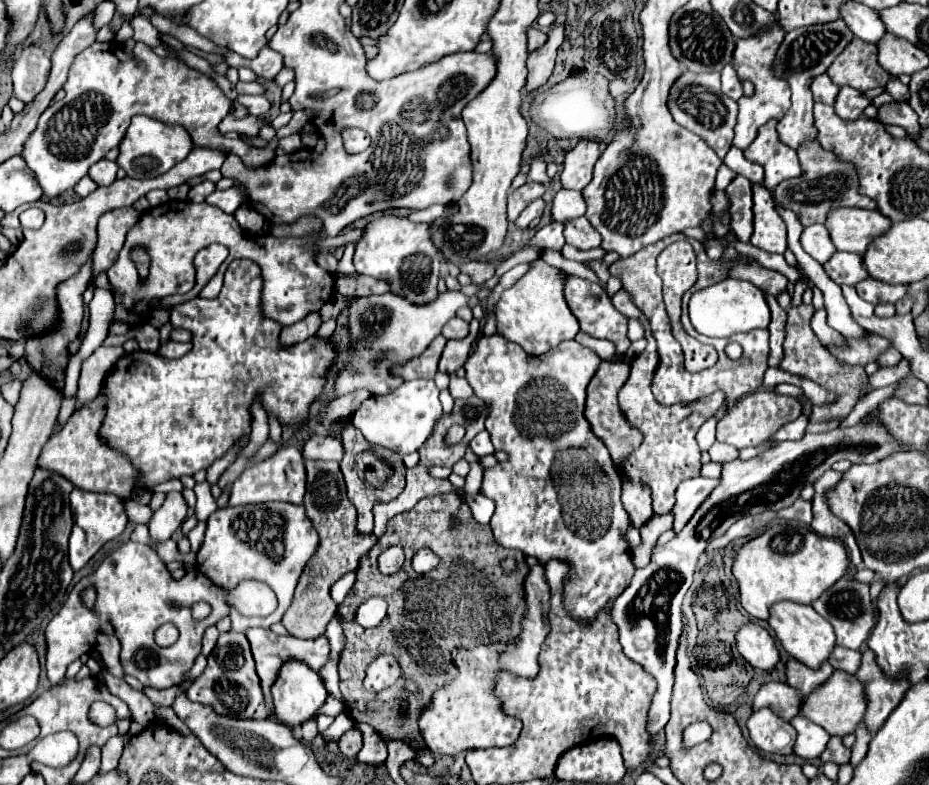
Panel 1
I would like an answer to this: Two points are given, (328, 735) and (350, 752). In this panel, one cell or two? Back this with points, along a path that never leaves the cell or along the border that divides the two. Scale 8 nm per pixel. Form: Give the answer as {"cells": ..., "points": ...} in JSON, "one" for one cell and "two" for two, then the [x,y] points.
{"cells":"two","points":[[338,742],[342,738],[342,735],[344,735],[344,733],[347,733],[353,726],[355,726]]}

